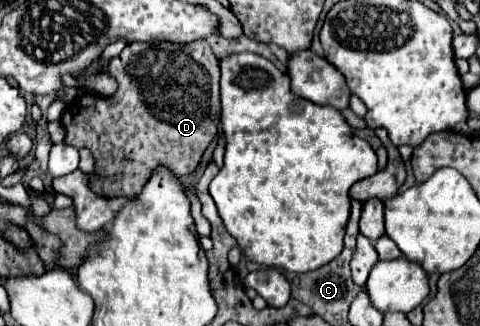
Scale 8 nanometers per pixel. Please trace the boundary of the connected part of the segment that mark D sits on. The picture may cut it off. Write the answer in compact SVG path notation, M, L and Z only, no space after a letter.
M195 40L191 44L171 44L159 42L149 46L147 42L131 42L115 56L107 72L117 80L119 88L113 96L101 98L85 94L85 102L77 104L77 110L63 112L63 126L67 130L65 142L75 148L89 148L95 158L95 170L89 174L89 184L99 196L135 196L143 188L147 176L153 168L165 164L177 176L191 174L205 148L217 134L217 122L221 114L219 104L219 60L215 58L211 46L205 40Z

